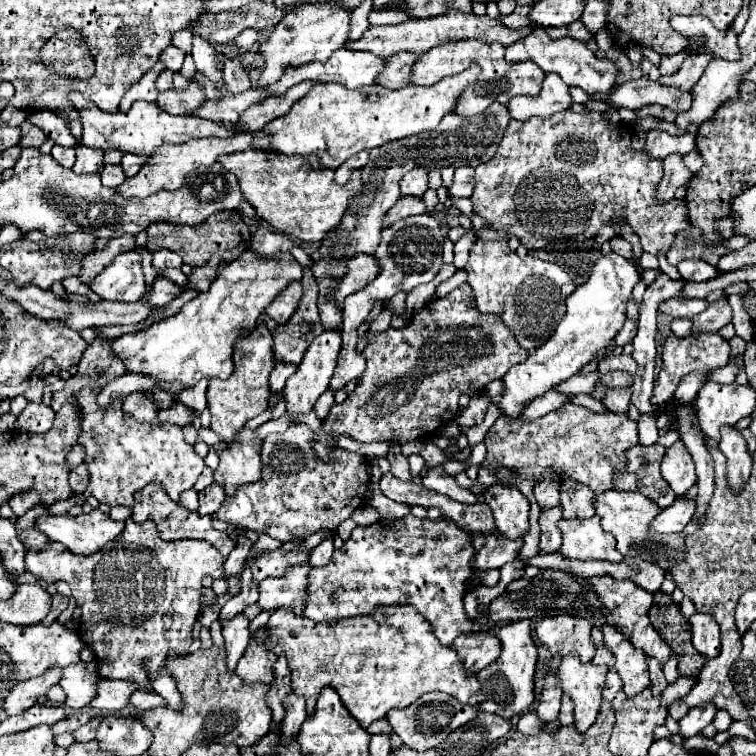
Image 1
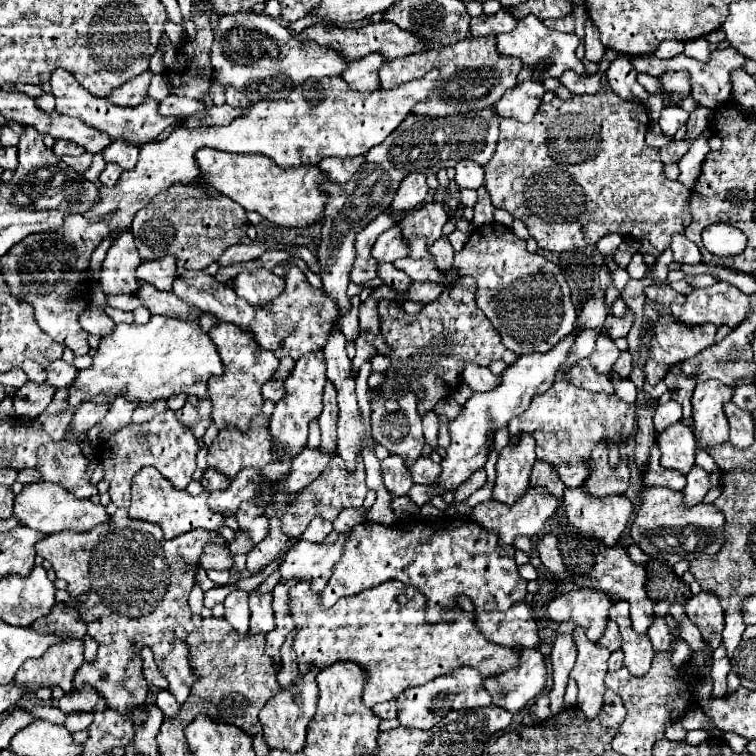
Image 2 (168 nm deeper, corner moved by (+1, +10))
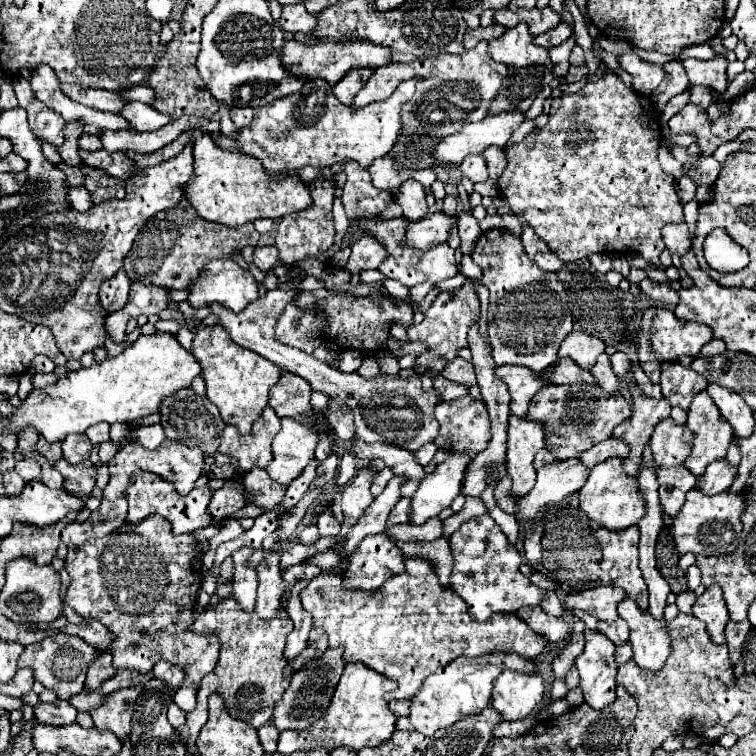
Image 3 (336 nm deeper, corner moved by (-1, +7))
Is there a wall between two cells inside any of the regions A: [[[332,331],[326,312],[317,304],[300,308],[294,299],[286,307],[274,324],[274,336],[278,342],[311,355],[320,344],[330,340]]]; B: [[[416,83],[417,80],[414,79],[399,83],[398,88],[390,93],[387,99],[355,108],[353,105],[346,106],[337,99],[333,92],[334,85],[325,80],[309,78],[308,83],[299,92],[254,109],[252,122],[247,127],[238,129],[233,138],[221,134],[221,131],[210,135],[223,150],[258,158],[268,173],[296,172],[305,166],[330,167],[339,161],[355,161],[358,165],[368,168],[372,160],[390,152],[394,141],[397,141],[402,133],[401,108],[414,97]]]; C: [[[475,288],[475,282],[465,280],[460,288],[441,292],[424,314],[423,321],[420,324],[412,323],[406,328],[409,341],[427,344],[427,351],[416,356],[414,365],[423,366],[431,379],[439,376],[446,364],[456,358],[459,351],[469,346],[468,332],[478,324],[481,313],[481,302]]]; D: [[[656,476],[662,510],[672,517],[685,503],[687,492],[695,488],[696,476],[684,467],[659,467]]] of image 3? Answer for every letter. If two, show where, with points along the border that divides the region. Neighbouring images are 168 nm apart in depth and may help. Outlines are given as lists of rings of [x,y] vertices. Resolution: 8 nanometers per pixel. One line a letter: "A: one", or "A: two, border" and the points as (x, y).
A: one
B: one
C: one
D: one

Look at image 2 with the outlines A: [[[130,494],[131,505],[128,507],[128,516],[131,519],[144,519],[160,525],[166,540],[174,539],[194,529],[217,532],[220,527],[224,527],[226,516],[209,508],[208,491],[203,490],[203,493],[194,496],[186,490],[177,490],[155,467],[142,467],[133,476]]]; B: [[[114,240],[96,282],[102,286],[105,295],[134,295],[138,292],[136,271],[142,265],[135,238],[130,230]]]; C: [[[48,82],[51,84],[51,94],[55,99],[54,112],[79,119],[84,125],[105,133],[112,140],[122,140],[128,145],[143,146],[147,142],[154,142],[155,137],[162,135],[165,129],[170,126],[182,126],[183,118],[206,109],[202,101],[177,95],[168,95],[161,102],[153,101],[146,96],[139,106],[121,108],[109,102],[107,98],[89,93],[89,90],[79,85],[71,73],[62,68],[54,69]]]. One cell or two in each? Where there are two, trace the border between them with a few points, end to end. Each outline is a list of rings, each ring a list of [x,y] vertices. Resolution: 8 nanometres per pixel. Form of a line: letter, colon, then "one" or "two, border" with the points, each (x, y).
A: one
B: one
C: two, border (159, 102), (157, 110), (163, 116), (179, 117), (182, 119)

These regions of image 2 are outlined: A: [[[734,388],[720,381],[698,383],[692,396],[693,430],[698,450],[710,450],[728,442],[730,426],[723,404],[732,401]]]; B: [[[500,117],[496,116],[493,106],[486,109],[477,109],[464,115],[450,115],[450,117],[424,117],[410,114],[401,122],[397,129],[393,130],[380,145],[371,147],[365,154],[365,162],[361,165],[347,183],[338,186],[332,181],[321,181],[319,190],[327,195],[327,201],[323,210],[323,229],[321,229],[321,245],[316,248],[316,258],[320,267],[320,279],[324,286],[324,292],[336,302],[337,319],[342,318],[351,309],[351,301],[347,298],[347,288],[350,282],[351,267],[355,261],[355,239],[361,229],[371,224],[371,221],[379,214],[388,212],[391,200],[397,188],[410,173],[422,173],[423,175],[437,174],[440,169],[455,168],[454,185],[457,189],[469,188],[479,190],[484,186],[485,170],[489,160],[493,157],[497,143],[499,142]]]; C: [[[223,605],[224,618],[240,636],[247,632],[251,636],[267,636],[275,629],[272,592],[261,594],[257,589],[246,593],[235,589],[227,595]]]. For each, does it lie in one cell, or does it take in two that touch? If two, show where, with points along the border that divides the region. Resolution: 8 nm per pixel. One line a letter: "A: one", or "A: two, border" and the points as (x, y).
A: one
B: two, border (483, 166), (474, 160), (463, 158), (455, 167)
C: two, border (248, 593), (249, 613), (248, 632)

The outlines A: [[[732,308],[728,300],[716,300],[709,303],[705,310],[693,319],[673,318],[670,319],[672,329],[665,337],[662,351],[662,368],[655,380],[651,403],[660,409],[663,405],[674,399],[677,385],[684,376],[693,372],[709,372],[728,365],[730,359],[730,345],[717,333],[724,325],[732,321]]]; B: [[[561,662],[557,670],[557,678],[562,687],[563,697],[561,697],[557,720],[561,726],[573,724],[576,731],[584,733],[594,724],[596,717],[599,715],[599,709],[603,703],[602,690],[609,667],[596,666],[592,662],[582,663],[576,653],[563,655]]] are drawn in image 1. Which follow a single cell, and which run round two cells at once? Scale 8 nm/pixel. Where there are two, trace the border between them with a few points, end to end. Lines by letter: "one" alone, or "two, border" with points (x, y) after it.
A: two, border (716, 332), (706, 331), (683, 337), (669, 333)
B: two, border (563, 695), (571, 701), (573, 723)

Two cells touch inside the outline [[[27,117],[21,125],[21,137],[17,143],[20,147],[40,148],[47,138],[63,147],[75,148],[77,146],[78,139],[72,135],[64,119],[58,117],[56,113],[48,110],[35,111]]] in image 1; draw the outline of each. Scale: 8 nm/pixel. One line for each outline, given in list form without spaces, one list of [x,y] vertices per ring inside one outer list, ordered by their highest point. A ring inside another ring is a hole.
[[[48,110],[35,111],[35,113],[28,114],[27,117],[27,121],[40,127],[47,138],[54,141],[54,144],[67,148],[77,146],[78,139],[72,135],[70,127],[64,123],[64,119],[58,117],[56,113]]]
[[[27,120],[22,123],[21,137],[17,145],[20,145],[22,148],[40,148],[45,141],[47,141],[47,136],[40,130],[40,127]]]

